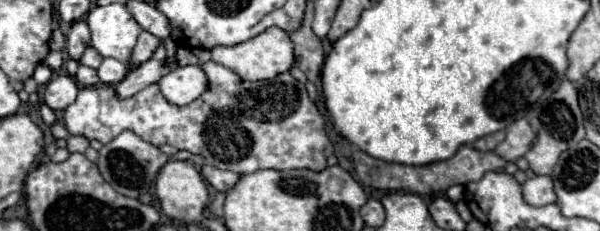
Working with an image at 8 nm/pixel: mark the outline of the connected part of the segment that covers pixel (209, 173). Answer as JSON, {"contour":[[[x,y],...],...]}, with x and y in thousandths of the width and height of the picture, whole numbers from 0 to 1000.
{"contour":[[[340,714],[340,723],[337,723],[337,758],[347,775],[347,792],[350,792],[353,810],[360,810],[363,827],[373,827],[373,835],[383,827],[383,810],[390,810],[390,801],[397,792],[397,775],[400,775],[397,749],[367,740],[367,732],[353,723],[353,714]]]}

